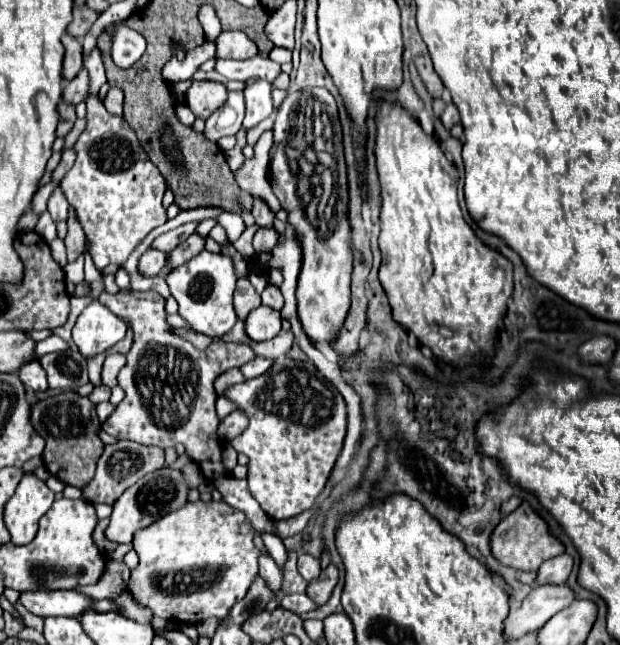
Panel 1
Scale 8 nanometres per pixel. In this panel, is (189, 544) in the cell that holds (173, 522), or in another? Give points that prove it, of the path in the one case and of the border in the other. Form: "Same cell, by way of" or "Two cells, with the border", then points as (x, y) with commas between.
Same cell, by way of (188, 529)

